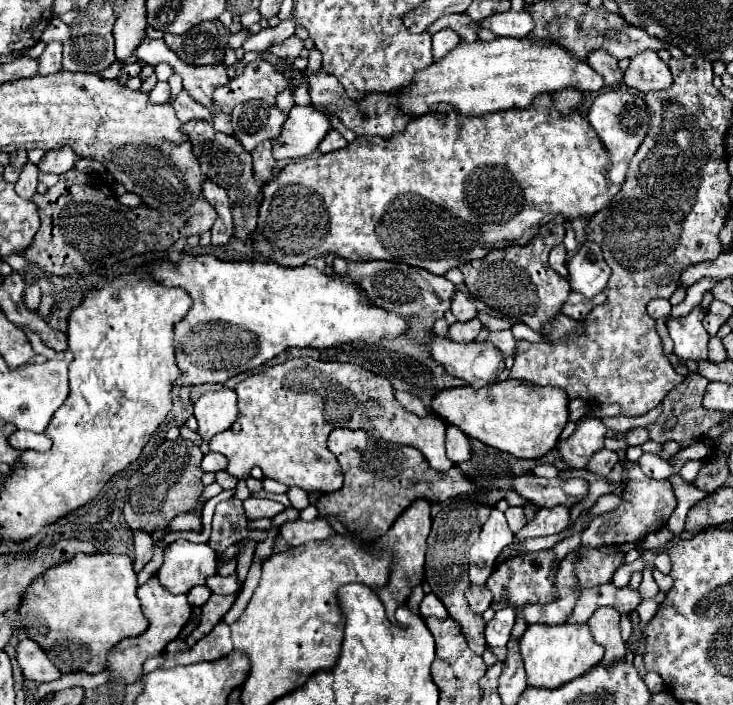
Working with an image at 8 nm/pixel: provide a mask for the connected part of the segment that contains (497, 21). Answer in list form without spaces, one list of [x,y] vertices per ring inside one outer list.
[[[506,11],[506,13],[496,13],[496,15],[490,15],[490,17],[482,19],[480,25],[490,29],[492,33],[496,33],[498,37],[524,39],[532,31],[534,21],[532,21],[528,11],[518,11],[518,13],[516,11]]]

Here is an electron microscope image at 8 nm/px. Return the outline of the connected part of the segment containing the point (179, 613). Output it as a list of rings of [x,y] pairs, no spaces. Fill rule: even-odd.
[[[156,575],[150,577],[144,585],[138,587],[138,597],[140,597],[140,603],[142,603],[142,613],[150,621],[150,627],[142,635],[122,639],[122,643],[116,645],[108,653],[108,669],[112,671],[112,679],[120,681],[120,683],[126,683],[126,685],[134,683],[142,675],[142,663],[148,657],[154,657],[154,655],[162,653],[166,649],[166,645],[172,639],[178,637],[178,633],[182,631],[182,627],[186,625],[186,621],[190,619],[190,613],[192,613],[192,607],[188,605],[186,595],[168,593],[168,589],[164,589],[164,585],[160,585]]]

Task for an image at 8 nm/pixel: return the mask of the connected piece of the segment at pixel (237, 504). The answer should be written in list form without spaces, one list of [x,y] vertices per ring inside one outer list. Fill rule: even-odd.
[[[228,499],[218,503],[214,519],[212,519],[212,537],[210,537],[210,547],[216,551],[217,555],[218,574],[226,577],[235,573],[236,561],[222,561],[222,551],[228,545],[244,541],[244,539],[262,543],[268,539],[268,531],[250,527],[242,501]]]

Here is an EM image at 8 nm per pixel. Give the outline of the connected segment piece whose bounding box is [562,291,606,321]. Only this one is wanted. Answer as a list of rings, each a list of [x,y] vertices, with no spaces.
[[[572,291],[570,297],[568,297],[568,301],[562,307],[562,313],[568,315],[568,317],[572,317],[572,319],[580,319],[582,321],[592,311],[592,307],[596,307],[596,305],[600,305],[604,301],[606,301],[606,293],[598,293],[594,299],[588,299],[582,293]]]

